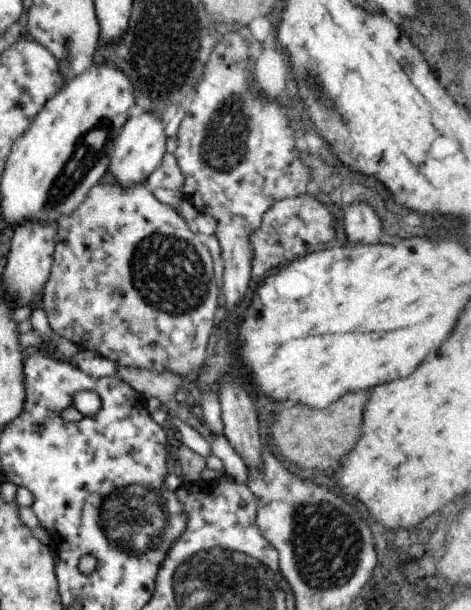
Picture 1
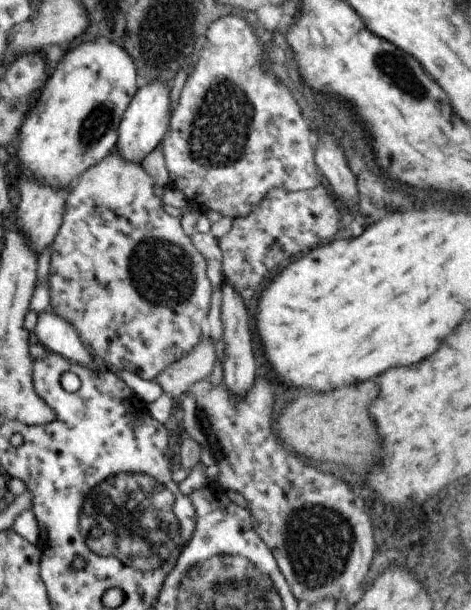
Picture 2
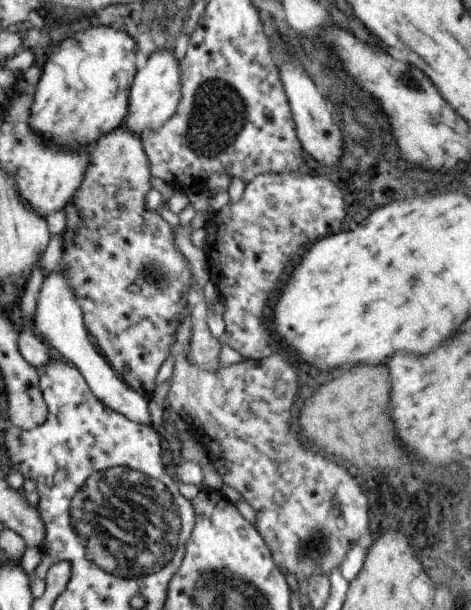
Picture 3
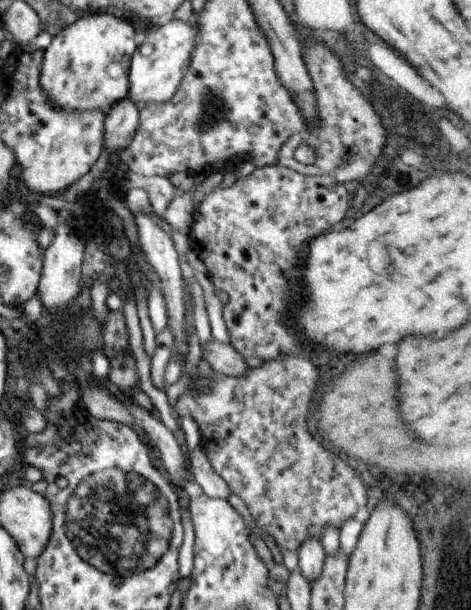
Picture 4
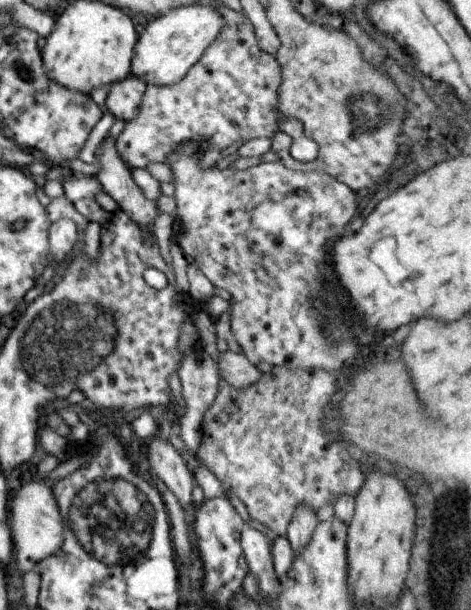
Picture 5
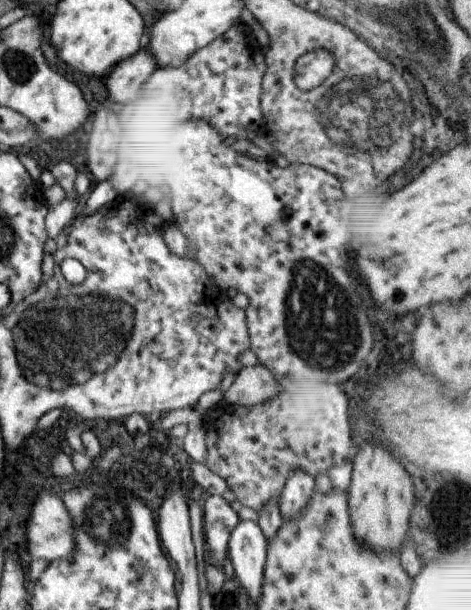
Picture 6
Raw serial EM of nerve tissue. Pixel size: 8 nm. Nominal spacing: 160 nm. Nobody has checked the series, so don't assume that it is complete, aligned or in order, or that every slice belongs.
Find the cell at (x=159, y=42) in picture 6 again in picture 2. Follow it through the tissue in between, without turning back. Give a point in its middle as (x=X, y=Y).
(x=148, y=117)

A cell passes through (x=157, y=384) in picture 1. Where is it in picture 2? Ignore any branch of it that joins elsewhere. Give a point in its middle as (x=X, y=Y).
(x=176, y=380)

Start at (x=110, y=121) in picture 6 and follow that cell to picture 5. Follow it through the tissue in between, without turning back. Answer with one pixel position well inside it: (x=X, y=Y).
(x=117, y=180)

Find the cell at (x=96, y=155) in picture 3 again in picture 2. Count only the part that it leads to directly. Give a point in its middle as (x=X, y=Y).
(x=122, y=271)

